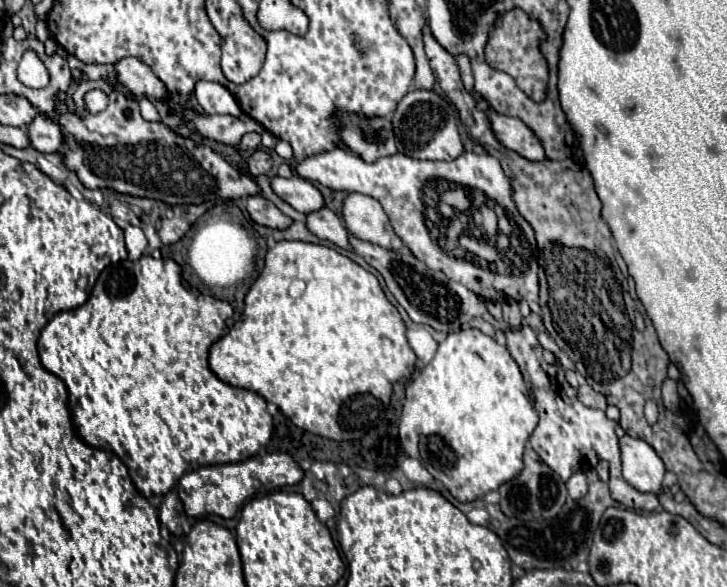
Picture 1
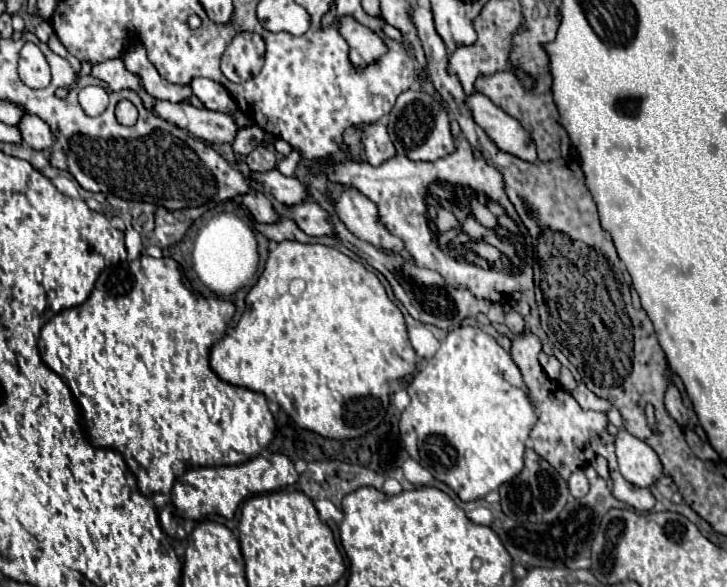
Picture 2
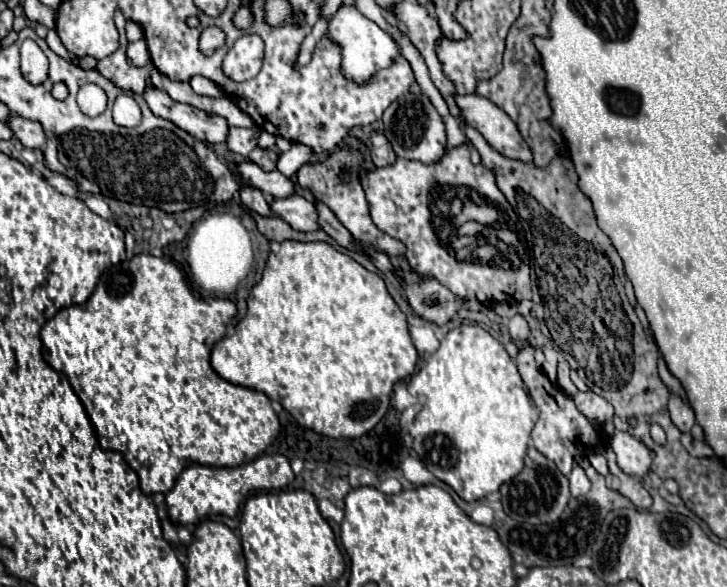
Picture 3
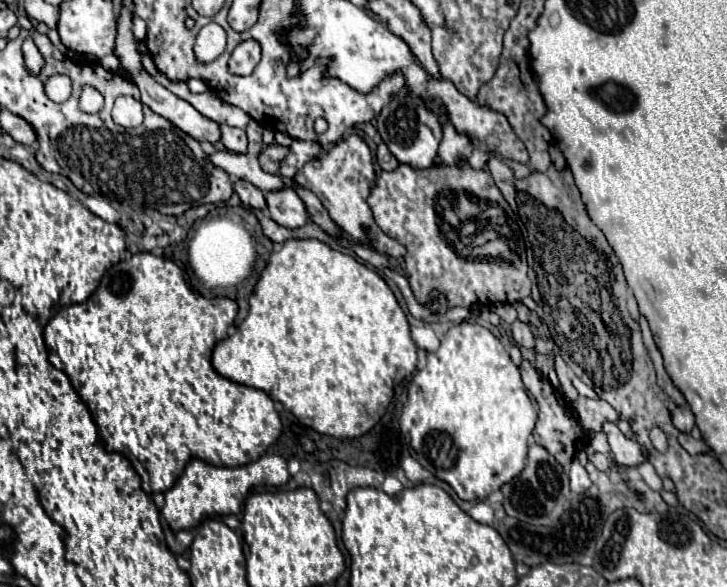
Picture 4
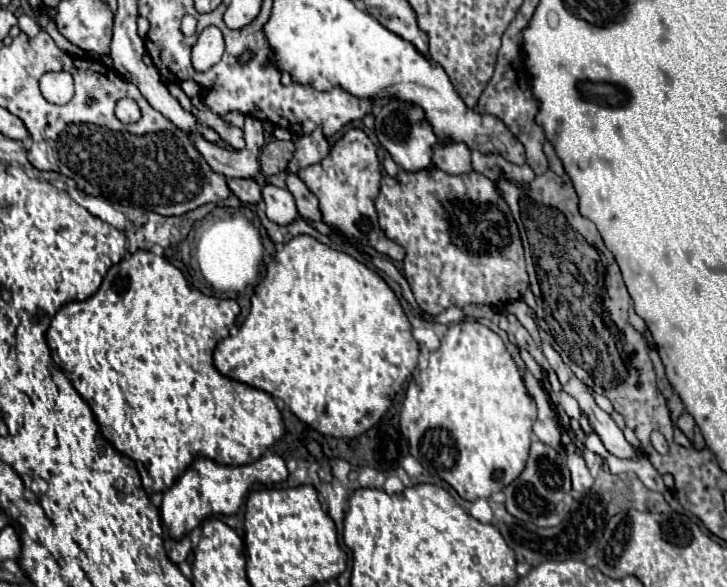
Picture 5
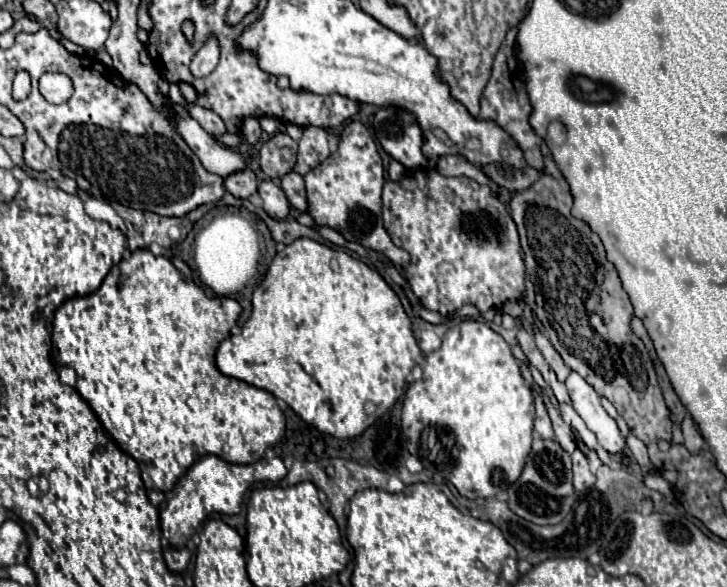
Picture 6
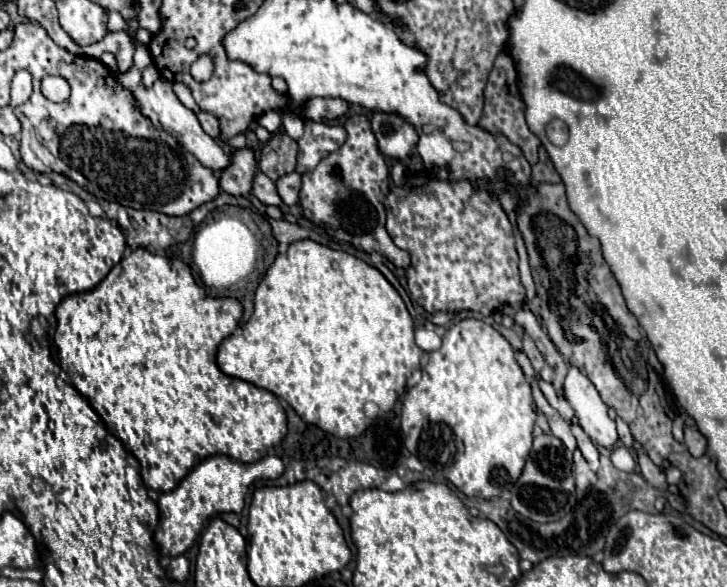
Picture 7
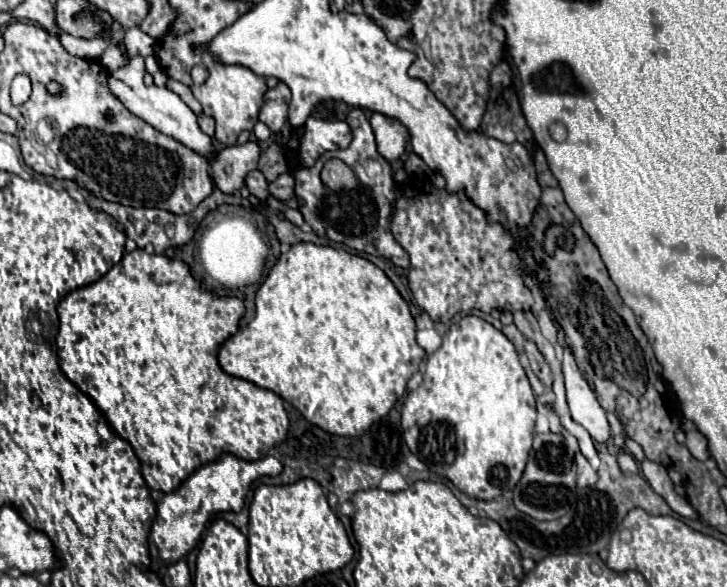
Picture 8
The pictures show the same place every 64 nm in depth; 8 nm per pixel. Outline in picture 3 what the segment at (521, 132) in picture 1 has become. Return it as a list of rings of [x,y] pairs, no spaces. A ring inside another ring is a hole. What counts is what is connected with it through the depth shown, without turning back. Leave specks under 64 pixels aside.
[[[454,94],[456,106],[460,108],[460,116],[464,122],[472,128],[476,128],[484,140],[492,146],[520,146],[520,160],[530,162],[530,150],[524,138],[520,138],[520,132],[516,130],[516,124],[492,102],[478,94],[460,96]]]

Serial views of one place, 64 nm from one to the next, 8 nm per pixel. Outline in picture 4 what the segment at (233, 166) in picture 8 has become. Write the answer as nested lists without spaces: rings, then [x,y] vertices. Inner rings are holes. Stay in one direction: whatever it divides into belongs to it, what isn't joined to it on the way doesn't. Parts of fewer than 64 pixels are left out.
[[[236,180],[234,182],[234,192],[240,196],[242,204],[248,208],[264,208],[266,200],[264,200],[264,192],[258,190],[254,184],[246,182],[246,180]]]

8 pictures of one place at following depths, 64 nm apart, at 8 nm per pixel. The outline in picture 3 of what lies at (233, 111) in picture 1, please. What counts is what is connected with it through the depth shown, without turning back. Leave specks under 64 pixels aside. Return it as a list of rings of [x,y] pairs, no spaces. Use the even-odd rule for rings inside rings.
[[[194,76],[194,78],[190,80],[190,86],[192,86],[192,90],[194,90],[196,94],[202,94],[202,96],[224,96],[222,90],[220,90],[212,80],[208,80],[208,78],[204,78],[204,76]]]

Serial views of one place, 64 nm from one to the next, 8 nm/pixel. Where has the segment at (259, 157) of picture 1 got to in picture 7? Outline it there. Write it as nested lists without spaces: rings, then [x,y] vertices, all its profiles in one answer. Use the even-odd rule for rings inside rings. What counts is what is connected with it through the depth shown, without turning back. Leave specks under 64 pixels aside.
[[[278,132],[264,144],[258,166],[272,182],[276,182],[276,178],[294,172],[296,152],[298,144],[290,136]]]

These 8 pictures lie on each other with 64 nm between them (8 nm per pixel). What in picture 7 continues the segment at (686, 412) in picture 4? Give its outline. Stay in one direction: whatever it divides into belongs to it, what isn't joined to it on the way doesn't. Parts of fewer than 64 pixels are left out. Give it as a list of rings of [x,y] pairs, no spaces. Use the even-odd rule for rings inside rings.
[[[686,426],[686,428],[684,428],[684,436],[686,436],[684,444],[688,446],[690,454],[692,454],[694,458],[704,456],[704,452],[706,452],[706,438],[698,432],[698,428],[694,428],[694,426]]]

